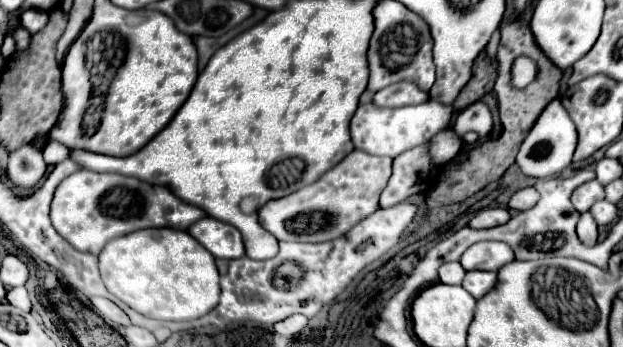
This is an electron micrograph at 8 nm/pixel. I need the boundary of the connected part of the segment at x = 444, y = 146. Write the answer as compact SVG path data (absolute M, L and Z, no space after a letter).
M447 127L447 131L441 131L435 139L431 139L431 155L439 159L439 163L449 163L461 149L459 139L455 139L455 131Z

